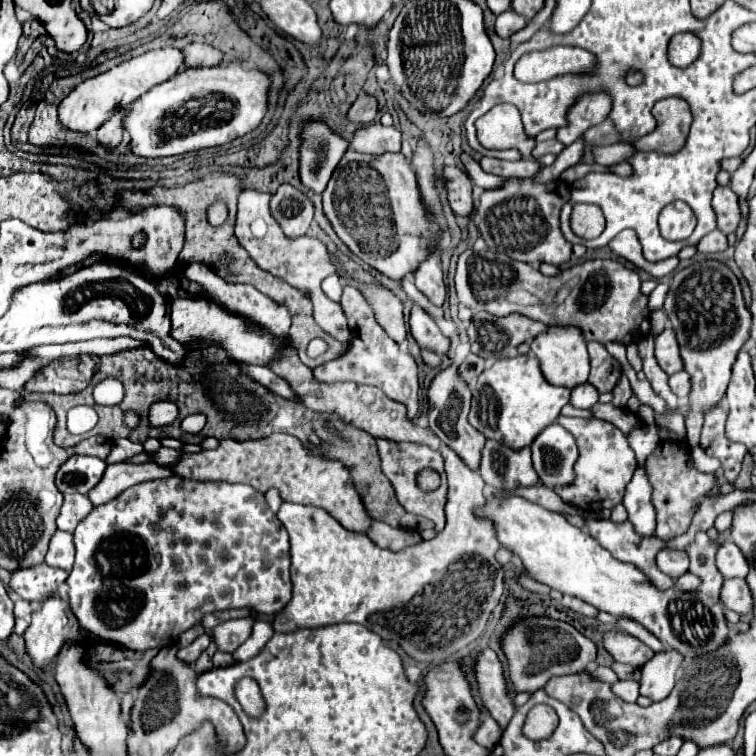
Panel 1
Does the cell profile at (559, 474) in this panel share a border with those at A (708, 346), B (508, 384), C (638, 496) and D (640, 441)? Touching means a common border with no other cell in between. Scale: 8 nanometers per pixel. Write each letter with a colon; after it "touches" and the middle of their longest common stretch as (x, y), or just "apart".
A: apart
B: touches (541, 432)
C: apart
D: apart

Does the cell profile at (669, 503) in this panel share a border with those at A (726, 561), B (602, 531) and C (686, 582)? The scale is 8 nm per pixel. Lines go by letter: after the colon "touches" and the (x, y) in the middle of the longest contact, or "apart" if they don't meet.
A: apart
B: touches (660, 539)
C: apart

